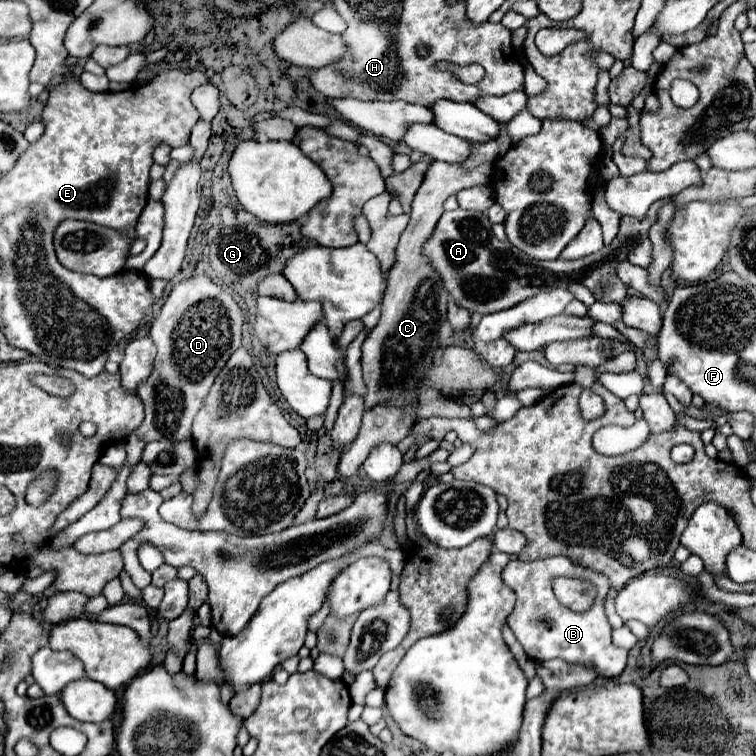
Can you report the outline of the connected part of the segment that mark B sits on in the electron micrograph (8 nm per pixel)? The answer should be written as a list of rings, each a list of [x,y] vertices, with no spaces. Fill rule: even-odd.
[[[549,557],[537,561],[509,561],[503,571],[503,581],[515,591],[517,603],[511,615],[507,617],[507,625],[511,627],[517,641],[525,647],[525,653],[533,661],[549,661],[549,659],[565,659],[569,663],[593,663],[599,673],[605,677],[615,677],[625,669],[627,651],[619,649],[611,641],[611,625],[603,611],[603,599],[609,593],[609,577],[597,573],[589,567],[573,563],[567,557]],[[555,577],[579,577],[589,579],[595,587],[601,587],[601,599],[585,613],[575,613],[563,607],[555,595],[551,581]]]

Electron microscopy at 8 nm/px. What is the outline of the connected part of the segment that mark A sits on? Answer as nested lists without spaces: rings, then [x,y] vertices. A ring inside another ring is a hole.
[[[655,203],[653,209],[643,219],[623,217],[621,229],[609,247],[603,247],[599,253],[593,253],[585,259],[577,261],[537,261],[521,253],[517,247],[509,245],[509,241],[499,241],[491,231],[491,221],[483,213],[473,213],[467,209],[455,209],[443,213],[435,231],[423,245],[423,255],[429,265],[441,277],[449,299],[469,313],[495,313],[501,309],[509,309],[521,303],[525,297],[533,297],[539,291],[551,291],[557,287],[567,287],[571,281],[581,281],[601,303],[623,301],[627,297],[627,285],[613,273],[617,261],[625,261],[627,253],[637,245],[637,241],[647,239],[649,227],[657,219],[657,209],[661,203]]]

